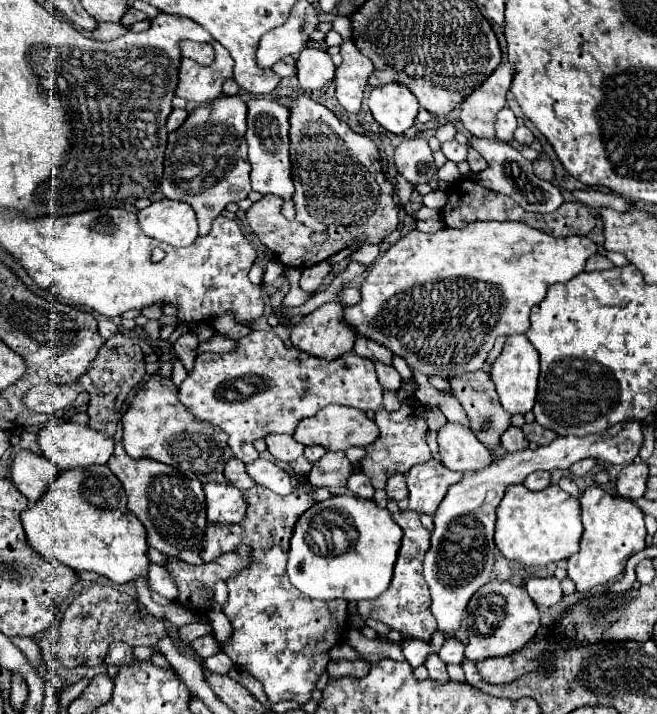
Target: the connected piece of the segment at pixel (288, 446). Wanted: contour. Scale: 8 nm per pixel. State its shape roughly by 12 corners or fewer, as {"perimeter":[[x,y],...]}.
{"perimeter":[[267,435],[267,451],[283,463],[303,455],[293,435]]}

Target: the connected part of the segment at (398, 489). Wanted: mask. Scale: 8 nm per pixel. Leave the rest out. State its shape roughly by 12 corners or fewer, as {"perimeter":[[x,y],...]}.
{"perimeter":[[391,475],[385,487],[389,499],[407,497],[405,475]]}

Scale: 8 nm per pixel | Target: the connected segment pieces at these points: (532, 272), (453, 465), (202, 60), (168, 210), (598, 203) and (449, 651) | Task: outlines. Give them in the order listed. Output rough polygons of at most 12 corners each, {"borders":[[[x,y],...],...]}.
{"borders":[[[411,229],[343,321],[453,379],[579,275],[589,237]],[[445,423],[439,455],[455,471],[483,469],[491,453],[475,433]],[[183,41],[181,53],[203,67],[215,61],[209,43]],[[161,199],[139,211],[145,235],[173,247],[199,237],[195,211]],[[573,191],[589,209],[625,211],[629,203],[599,191]],[[447,639],[439,651],[443,663],[461,663],[465,647]]]}

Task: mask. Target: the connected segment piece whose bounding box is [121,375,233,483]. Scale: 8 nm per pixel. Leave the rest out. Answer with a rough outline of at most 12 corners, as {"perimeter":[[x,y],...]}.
{"perimeter":[[153,375],[123,419],[131,459],[227,483],[227,435]]}

